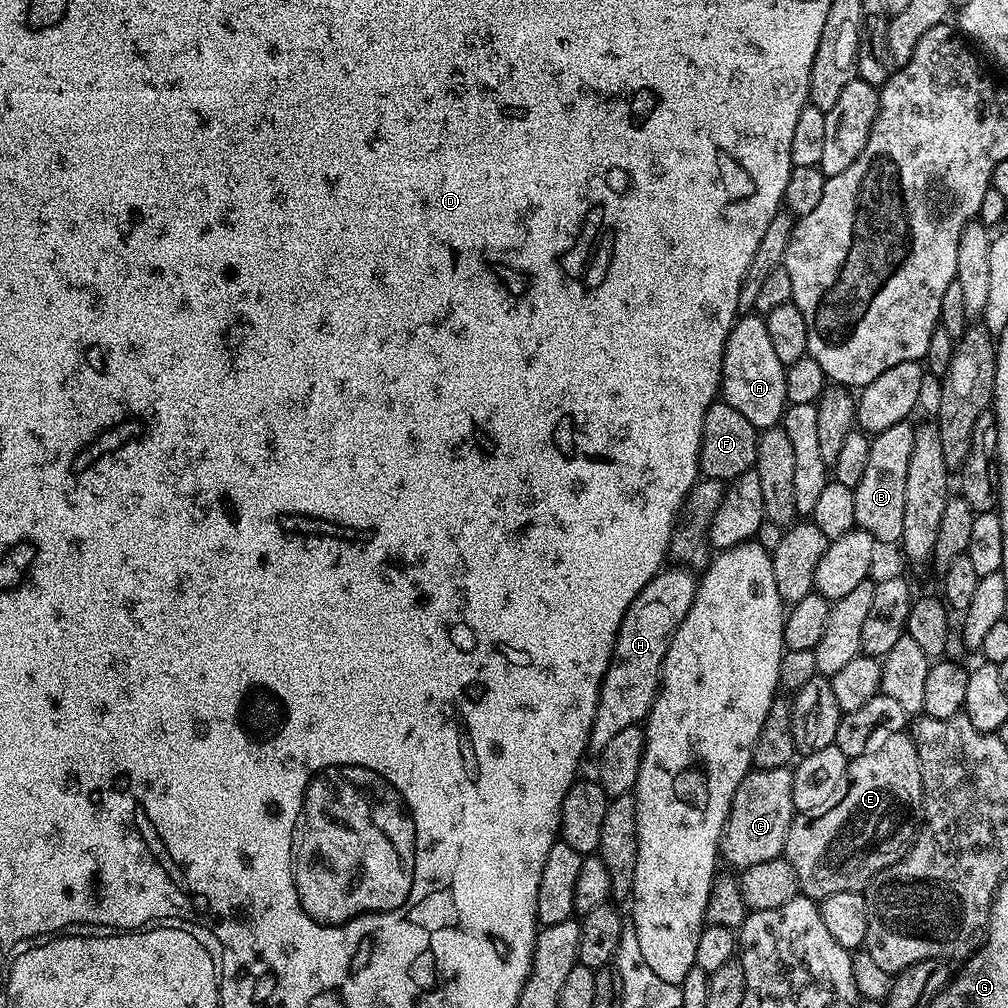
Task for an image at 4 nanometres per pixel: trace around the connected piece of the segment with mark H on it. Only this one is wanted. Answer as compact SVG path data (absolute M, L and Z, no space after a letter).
M684 566L665 567L634 598L626 610L616 635L616 645L612 651L612 660L600 683L600 697L594 714L594 722L588 739L589 749L599 754L626 726L640 724L652 709L660 687L660 671L668 653L668 643L676 632L676 627L683 622L696 597L697 577L691 576Z

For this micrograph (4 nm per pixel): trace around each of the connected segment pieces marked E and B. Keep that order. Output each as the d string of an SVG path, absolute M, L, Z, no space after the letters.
M907 731L890 734L869 748L866 754L849 759L842 782L838 782L834 794L830 794L818 810L793 815L782 856L794 870L799 891L811 900L819 902L839 892L864 892L880 873L891 864L897 864L916 843L923 811L924 791L918 750Z
M905 422L890 426L890 430L882 430L871 437L870 462L866 462L866 471L862 474L862 482L854 490L855 527L866 530L881 545L896 544L902 534L902 514L906 510L906 466L910 466L910 450L914 450L914 434L916 428Z

